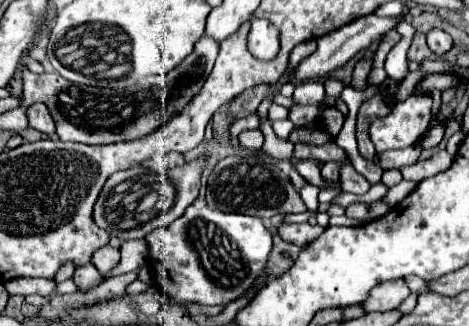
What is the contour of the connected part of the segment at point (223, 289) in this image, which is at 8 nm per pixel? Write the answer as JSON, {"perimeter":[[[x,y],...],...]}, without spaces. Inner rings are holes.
{"perimeter":[[[194,205],[172,225],[148,233],[146,243],[150,245],[150,255],[156,257],[168,273],[172,283],[168,295],[180,305],[224,305],[242,297],[262,273],[272,251],[272,235],[262,219],[210,207],[196,209]]]}

